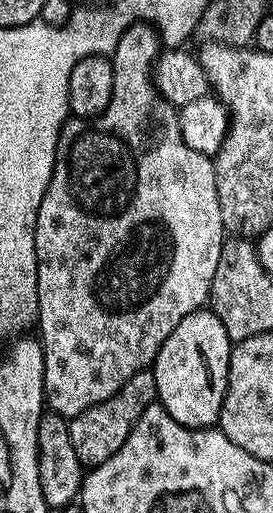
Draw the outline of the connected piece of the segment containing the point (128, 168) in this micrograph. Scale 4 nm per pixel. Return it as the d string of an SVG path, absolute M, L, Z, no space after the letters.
M138 22L131 25L131 27L122 34L119 42L115 46L115 50L111 53L113 62L111 102L107 106L107 110L103 110L103 114L92 117L91 123L85 118L70 118L65 121L64 126L61 128L61 133L59 134L51 182L47 186L47 194L43 194L43 202L39 206L39 218L35 226L35 254L37 255L37 319L35 324L38 329L41 327L39 343L45 355L45 403L52 411L66 418L83 414L83 410L87 410L91 406L95 406L99 402L111 398L135 373L146 371L146 369L152 365L158 350L163 346L163 342L175 330L175 326L179 326L179 322L183 322L183 318L187 318L187 314L191 314L192 312L206 307L209 291L211 290L211 282L215 278L215 266L219 266L219 254L227 239L227 233L223 226L223 214L219 210L219 190L217 189L215 163L210 157L199 154L199 150L191 150L191 146L187 146L187 142L183 142L183 130L179 130L179 118L177 117L178 109L174 108L172 104L168 104L168 102L157 93L157 87L153 85L153 65L156 64L157 58L161 55L162 51L163 41L157 29L154 28L152 24Z

